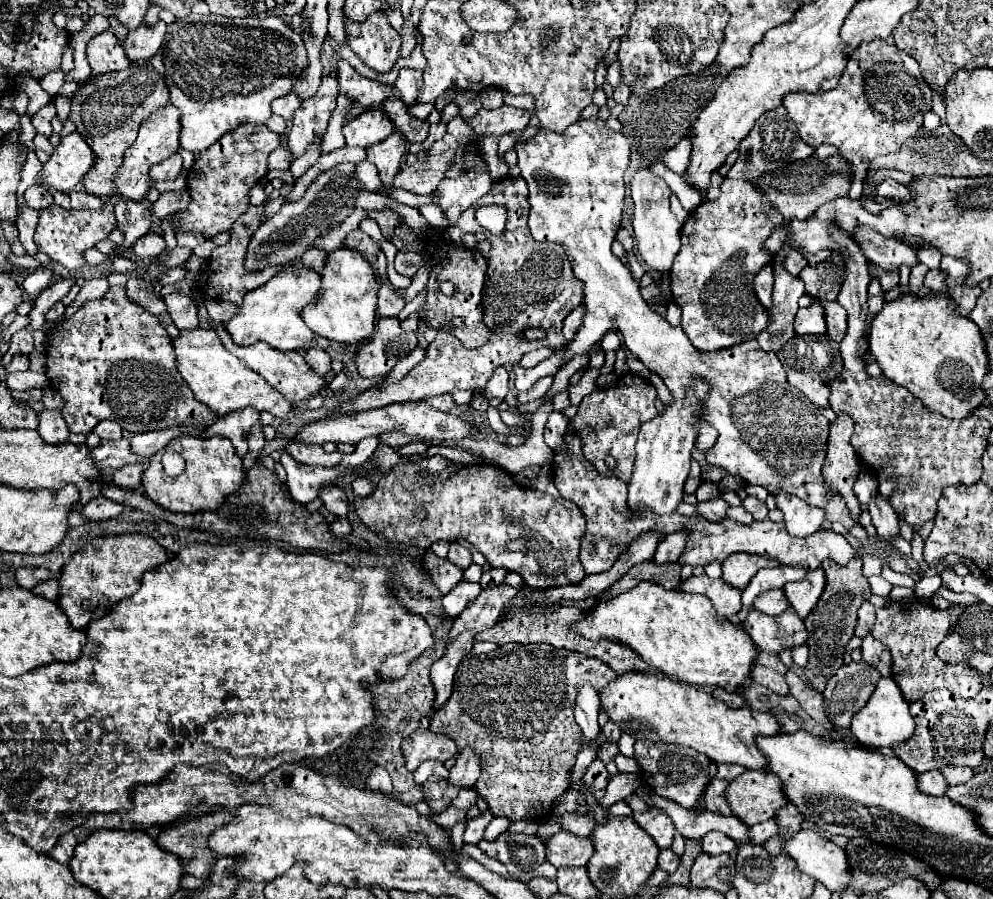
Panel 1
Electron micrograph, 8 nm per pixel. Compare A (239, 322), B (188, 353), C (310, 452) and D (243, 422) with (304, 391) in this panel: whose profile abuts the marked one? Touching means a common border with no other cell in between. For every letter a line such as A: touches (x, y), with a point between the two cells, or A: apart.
A: touches (256, 342)
B: touches (252, 368)
C: apart
D: apart

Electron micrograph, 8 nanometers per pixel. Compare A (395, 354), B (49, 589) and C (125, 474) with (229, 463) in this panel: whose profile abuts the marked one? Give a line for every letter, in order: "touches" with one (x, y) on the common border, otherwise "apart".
A: apart
B: apart
C: touches (142, 475)

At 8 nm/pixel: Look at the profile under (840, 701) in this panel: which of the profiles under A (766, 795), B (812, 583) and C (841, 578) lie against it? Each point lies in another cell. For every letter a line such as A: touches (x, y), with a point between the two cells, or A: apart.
A: apart
B: apart
C: touches (831, 676)

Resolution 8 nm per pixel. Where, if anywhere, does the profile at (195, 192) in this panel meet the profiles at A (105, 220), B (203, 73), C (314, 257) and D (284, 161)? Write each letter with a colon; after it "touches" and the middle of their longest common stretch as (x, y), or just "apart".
A: apart
B: touches (229, 132)
C: apart
D: touches (268, 155)

